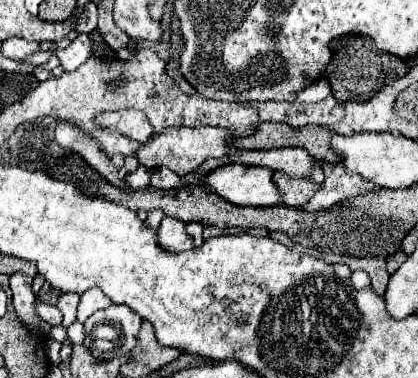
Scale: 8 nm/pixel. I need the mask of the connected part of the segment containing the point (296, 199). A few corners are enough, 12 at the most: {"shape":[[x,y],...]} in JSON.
{"shape":[[273,173],[283,205],[301,207],[319,191],[309,177]]}

